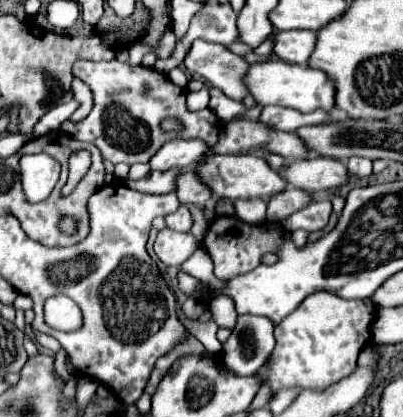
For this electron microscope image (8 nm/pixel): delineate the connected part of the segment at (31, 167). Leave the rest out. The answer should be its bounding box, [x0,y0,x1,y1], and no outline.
[20,154,60,202]

